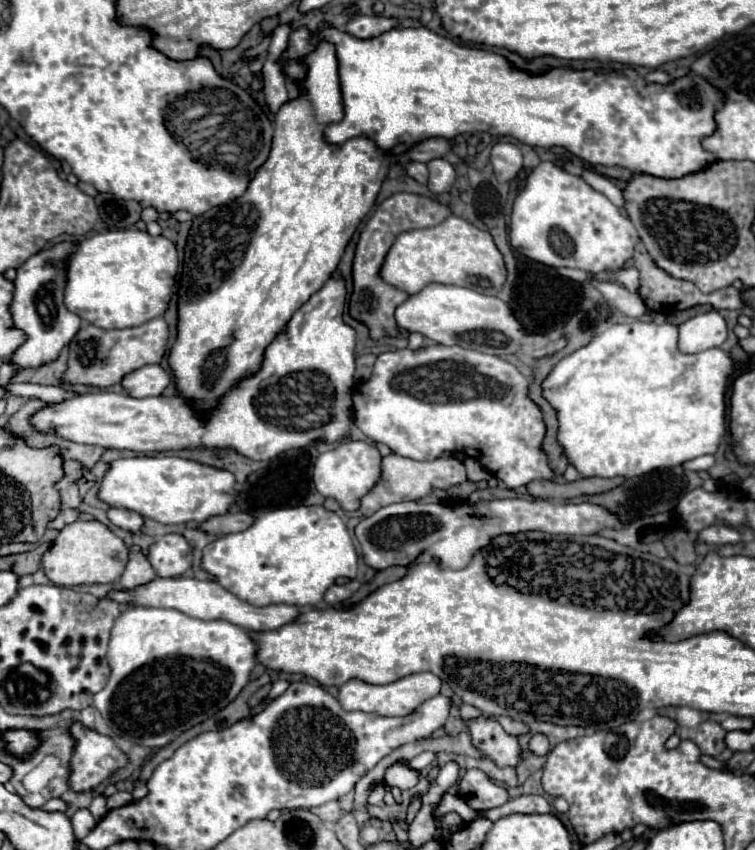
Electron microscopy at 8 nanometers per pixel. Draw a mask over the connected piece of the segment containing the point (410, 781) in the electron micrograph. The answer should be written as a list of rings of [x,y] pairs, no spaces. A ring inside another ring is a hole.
[[[396,763],[390,769],[386,769],[384,779],[390,787],[396,785],[400,789],[408,789],[408,787],[414,787],[414,783],[418,781],[418,771],[408,769],[404,763]]]

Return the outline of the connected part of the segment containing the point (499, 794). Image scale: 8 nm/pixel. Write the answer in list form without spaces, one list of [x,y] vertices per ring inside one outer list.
[[[470,769],[462,775],[458,781],[458,797],[462,797],[478,813],[504,805],[510,799],[504,787],[492,783],[488,775],[478,769]]]

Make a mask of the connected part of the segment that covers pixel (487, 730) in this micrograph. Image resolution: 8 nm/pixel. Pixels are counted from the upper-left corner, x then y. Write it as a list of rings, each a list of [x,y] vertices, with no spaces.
[[[480,715],[476,719],[464,719],[464,727],[472,739],[472,745],[498,767],[518,767],[522,761],[522,747],[516,735],[508,735],[494,717]]]

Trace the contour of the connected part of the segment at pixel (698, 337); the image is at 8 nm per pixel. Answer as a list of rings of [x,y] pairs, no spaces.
[[[718,311],[700,313],[678,327],[678,347],[682,353],[700,353],[712,347],[720,347],[728,339],[726,319]]]

